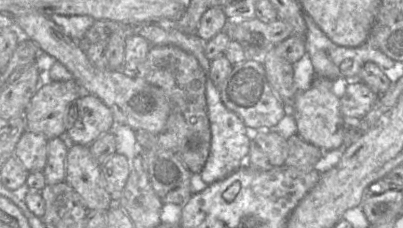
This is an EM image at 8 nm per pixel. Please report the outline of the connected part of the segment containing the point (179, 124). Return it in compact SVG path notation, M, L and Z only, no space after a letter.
M151 46L135 75L159 87L170 103L170 113L163 132L154 134L143 130L135 131L143 152L150 149L170 150L182 160L192 174L200 174L210 154L211 129L207 114L205 74L199 62L192 54L176 46Z

